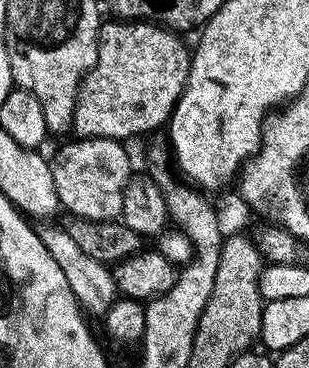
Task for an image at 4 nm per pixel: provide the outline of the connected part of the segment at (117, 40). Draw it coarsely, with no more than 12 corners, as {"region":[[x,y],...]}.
{"region":[[106,21],[72,133],[168,127],[193,55],[180,33]]}

